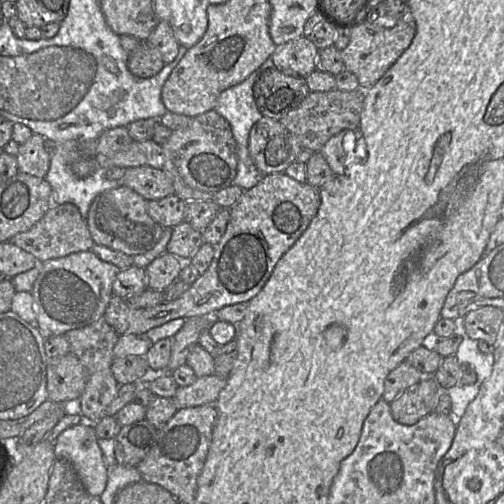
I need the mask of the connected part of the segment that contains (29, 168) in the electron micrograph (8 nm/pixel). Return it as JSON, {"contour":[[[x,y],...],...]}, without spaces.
{"contour":[[[35,133],[24,144],[19,145],[16,156],[20,172],[40,178],[46,177],[50,159],[50,155],[44,148],[44,137]]]}

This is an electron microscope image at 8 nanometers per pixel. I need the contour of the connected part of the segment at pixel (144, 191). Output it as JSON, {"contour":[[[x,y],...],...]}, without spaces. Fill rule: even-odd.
{"contour":[[[150,166],[125,168],[120,180],[121,185],[132,189],[147,201],[174,195],[173,182],[168,174]]]}

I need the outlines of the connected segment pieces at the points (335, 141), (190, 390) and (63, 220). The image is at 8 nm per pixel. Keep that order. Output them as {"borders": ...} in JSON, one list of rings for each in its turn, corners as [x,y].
{"borders":[[[[360,128],[345,129],[332,136],[319,151],[334,175],[341,175],[354,163],[367,158],[367,146]]],[[[216,375],[197,377],[191,385],[179,386],[171,399],[178,410],[213,404],[224,388],[226,379]]],[[[72,203],[53,204],[29,230],[16,234],[7,242],[31,253],[38,263],[64,257],[75,252],[91,251],[95,244],[86,220]]]]}

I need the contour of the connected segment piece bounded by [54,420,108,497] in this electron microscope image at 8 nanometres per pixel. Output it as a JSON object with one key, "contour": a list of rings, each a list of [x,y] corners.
{"contour":[[[83,420],[65,429],[54,446],[57,459],[66,459],[74,467],[86,492],[99,497],[105,490],[108,476],[103,453],[98,445],[94,424]]]}

